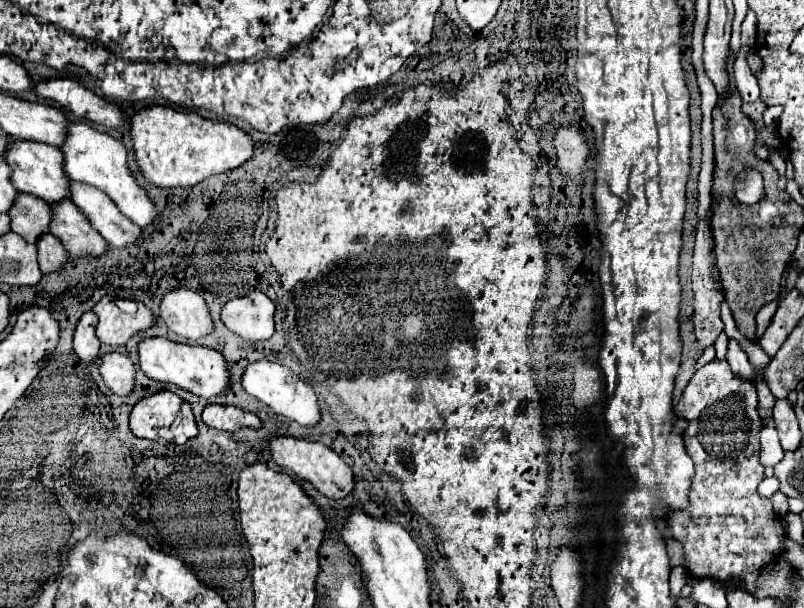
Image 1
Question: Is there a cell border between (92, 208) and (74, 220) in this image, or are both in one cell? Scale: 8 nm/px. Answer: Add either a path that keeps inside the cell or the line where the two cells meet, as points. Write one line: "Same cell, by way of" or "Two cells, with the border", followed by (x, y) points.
Two cells, with the border (72, 199), (78, 206), (78, 209), (89, 218), (89, 222), (110, 244), (110, 247)

